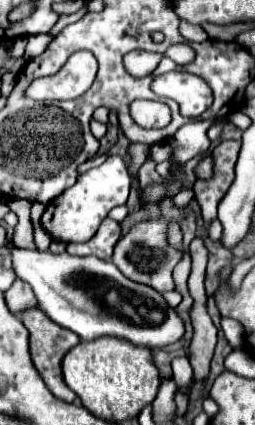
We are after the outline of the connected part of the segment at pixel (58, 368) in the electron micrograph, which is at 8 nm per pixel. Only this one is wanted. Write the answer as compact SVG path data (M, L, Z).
M26 310L24 316L22 316L22 322L30 330L30 354L32 354L36 370L40 372L40 376L44 378L44 382L52 390L52 394L56 394L64 402L72 402L76 398L76 394L70 392L70 388L64 384L64 378L62 378L62 358L66 356L66 352L70 348L74 348L80 342L78 334L58 326L42 310Z

